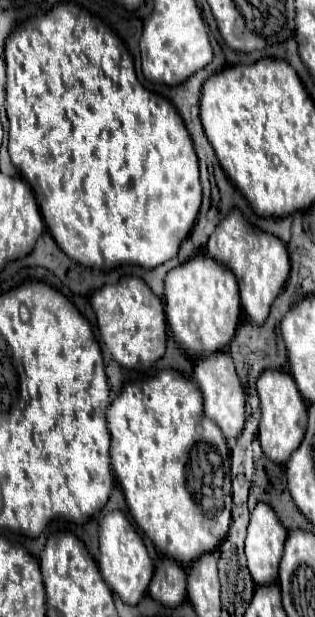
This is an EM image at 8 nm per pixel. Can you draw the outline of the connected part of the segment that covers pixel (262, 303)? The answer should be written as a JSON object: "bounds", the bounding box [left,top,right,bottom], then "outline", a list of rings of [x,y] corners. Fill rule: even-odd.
{"bounds":[206,208,290,324],"outline":[[[234,208],[220,222],[220,226],[216,226],[206,248],[212,258],[222,262],[224,266],[228,266],[236,274],[238,284],[240,284],[242,308],[244,308],[246,316],[256,324],[264,324],[264,320],[270,314],[272,302],[276,300],[276,296],[280,294],[280,290],[284,288],[284,284],[288,280],[290,258],[288,258],[286,244],[272,234],[264,234],[262,230],[256,230],[242,216],[242,212],[238,208]]]}

